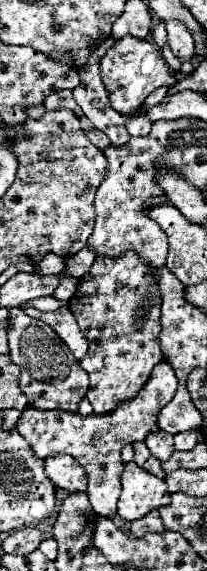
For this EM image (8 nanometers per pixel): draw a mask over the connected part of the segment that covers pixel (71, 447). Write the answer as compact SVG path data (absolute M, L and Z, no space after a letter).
M159 362L147 384L133 396L115 408L115 412L107 412L107 416L83 416L79 412L63 412L63 410L35 410L25 408L21 418L17 420L17 432L29 442L31 450L39 458L47 458L51 454L69 454L73 456L89 476L89 502L99 516L113 516L117 514L117 500L121 494L119 476L123 472L121 448L133 440L145 440L145 436L157 430L157 414L159 410L173 398L177 390L177 376L167 362Z

